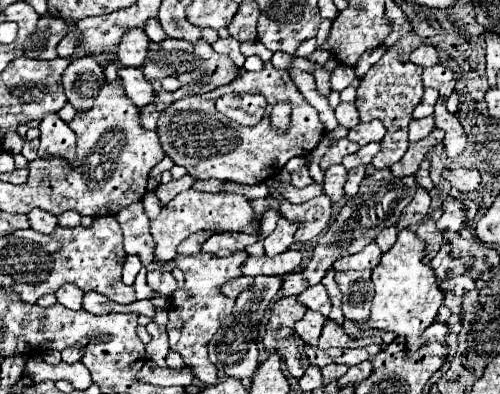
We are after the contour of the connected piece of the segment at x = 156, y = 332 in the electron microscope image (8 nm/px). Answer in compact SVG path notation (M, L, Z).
M150 321L146 325L146 331L152 335L152 341L146 345L146 355L148 359L156 361L160 367L166 365L166 353L168 353L168 335L166 335L166 329L154 321Z

